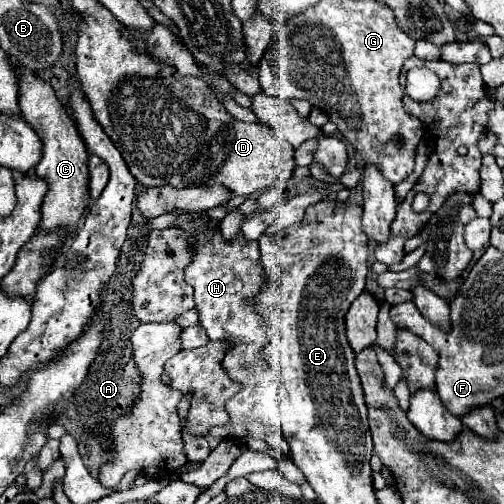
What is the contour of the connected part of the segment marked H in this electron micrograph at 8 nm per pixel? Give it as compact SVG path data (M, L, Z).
M174 211L172 215L194 215L192 221L176 225L194 237L192 263L186 267L184 275L186 281L194 287L200 325L206 329L210 339L228 341L226 355L222 359L224 371L228 371L228 375L232 375L232 379L242 385L242 389L228 399L230 423L226 427L214 427L210 433L206 433L206 441L210 449L216 449L226 439L242 439L246 435L264 441L268 435L272 435L272 429L261 420L261 401L257 400L267 400L269 396L264 388L266 381L258 381L256 375L270 369L266 359L260 357L260 351L270 343L270 337L266 321L254 309L256 295L266 285L266 277L260 265L258 241L248 241L242 237L242 233L238 233L238 237L232 241L224 239L220 229L212 229L212 219L206 213Z

